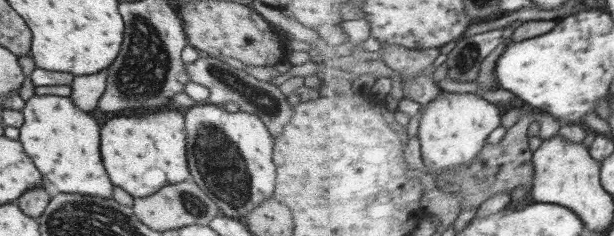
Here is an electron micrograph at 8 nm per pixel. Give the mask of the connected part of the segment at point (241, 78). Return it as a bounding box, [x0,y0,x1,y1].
[184,55,293,138]

